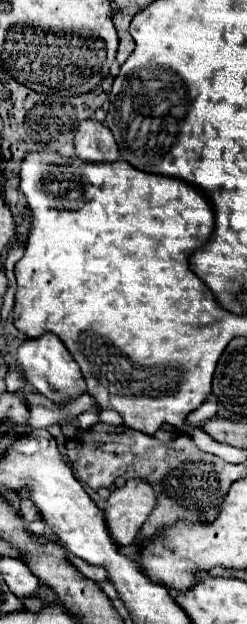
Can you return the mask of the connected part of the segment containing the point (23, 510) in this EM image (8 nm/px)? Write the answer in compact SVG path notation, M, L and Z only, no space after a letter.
M30 499L21 500L19 512L27 522L31 522L31 520L37 520L37 518L39 518L39 510L33 506L33 502L31 502Z

